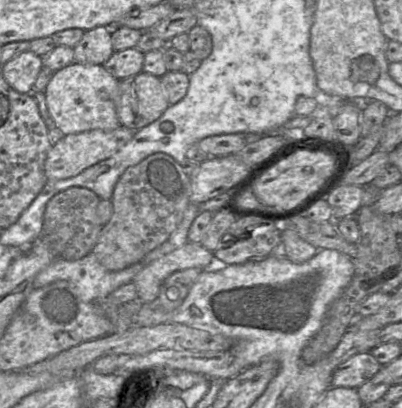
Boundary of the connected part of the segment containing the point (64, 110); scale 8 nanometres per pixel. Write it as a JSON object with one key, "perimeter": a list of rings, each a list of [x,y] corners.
{"perimeter":[[[72,64],[56,71],[45,89],[50,118],[64,135],[101,129],[110,131],[121,124],[116,112],[115,99],[120,80],[103,65]]]}

